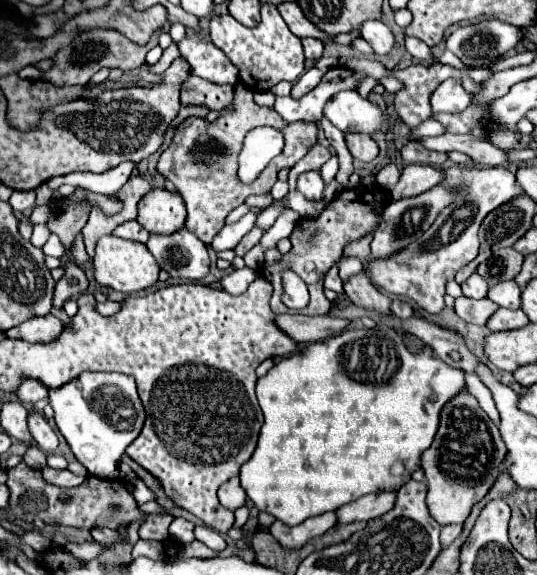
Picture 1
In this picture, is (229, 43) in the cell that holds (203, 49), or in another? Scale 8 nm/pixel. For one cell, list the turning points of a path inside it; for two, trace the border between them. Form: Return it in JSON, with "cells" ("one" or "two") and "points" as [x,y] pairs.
{"cells":"two","points":[[209,37],[211,42],[220,51],[223,51],[224,55],[237,67],[239,82]]}

